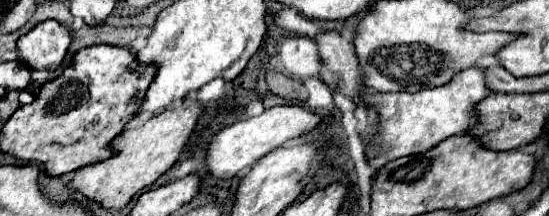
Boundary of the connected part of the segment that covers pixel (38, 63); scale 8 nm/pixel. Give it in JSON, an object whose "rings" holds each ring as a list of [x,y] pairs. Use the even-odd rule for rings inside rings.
{"rings":[[[50,19],[38,23],[32,31],[18,39],[18,53],[30,69],[54,71],[62,67],[72,41],[72,31]]]}

